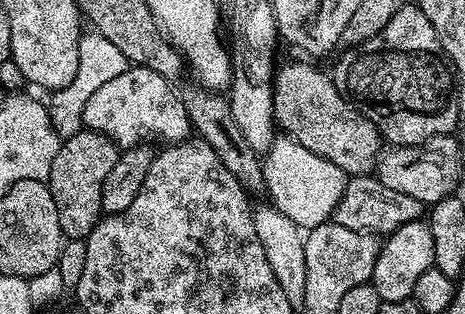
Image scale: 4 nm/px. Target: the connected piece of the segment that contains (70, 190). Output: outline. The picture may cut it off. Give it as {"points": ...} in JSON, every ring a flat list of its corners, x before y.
{"points":[[86,128,60,141,59,151,57,156,53,156,53,168,49,172,46,184,57,204,57,216,64,239,85,240,91,235,91,230,103,214,101,184,105,184,105,176,113,172,113,164,117,164,120,153,120,147,110,138]]}

